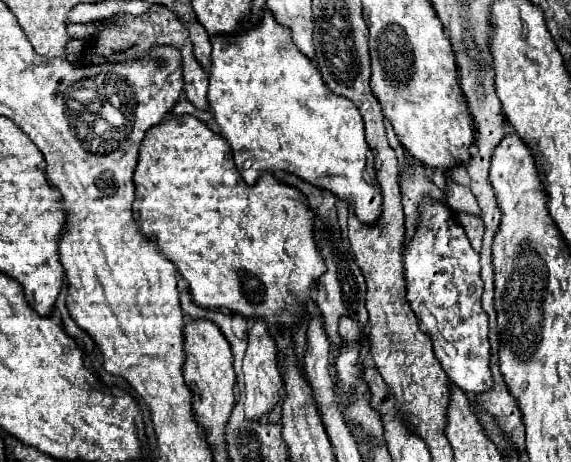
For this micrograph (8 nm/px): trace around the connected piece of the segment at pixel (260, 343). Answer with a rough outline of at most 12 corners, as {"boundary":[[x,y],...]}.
{"boundary":[[263,320],[247,334],[245,414],[259,420],[279,402],[283,378]]}

